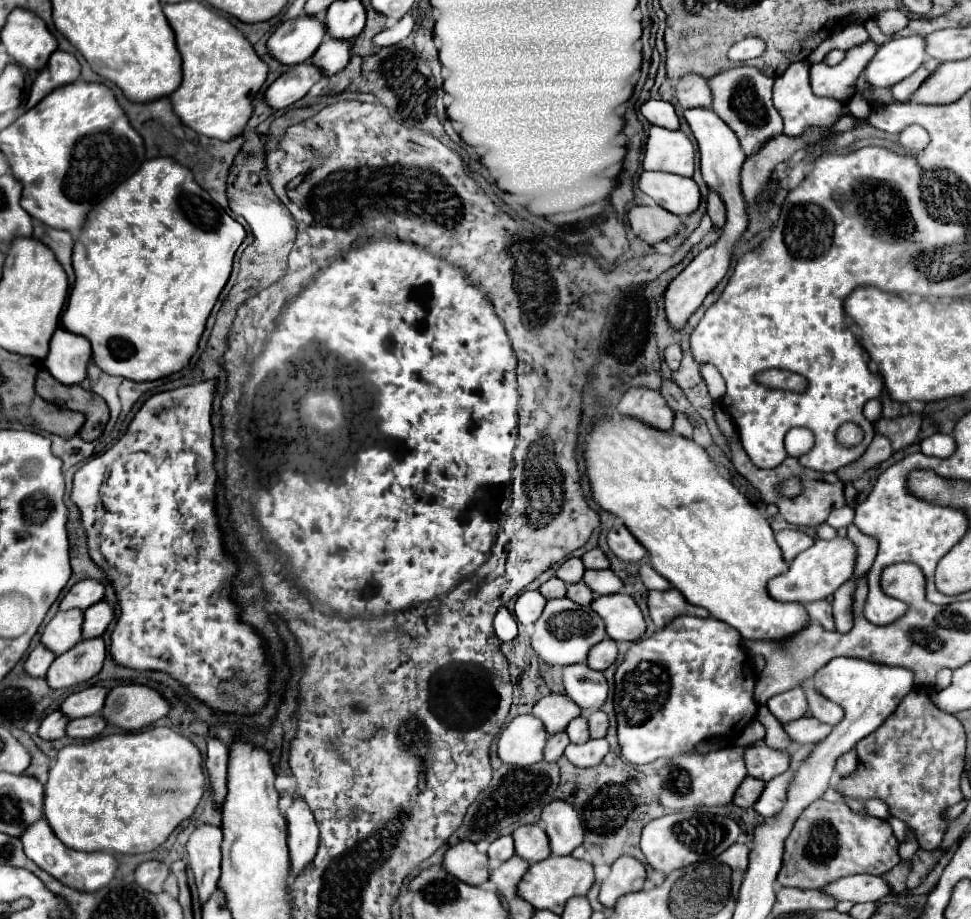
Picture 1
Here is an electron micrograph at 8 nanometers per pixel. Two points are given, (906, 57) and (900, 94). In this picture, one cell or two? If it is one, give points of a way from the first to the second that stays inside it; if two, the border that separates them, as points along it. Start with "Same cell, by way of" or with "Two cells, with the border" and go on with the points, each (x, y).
Two cells, with the border (892, 88), (893, 85), (913, 75), (925, 63), (927, 58)

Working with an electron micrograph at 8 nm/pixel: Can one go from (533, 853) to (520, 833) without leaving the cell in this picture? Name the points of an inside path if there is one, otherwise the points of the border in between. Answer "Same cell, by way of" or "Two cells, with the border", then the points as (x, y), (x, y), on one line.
Same cell, by way of (527, 844)

